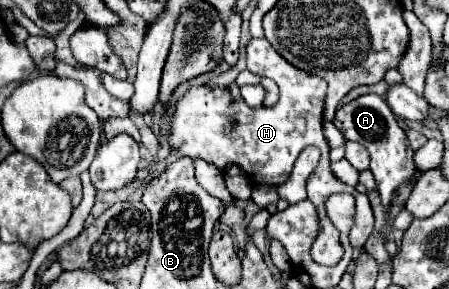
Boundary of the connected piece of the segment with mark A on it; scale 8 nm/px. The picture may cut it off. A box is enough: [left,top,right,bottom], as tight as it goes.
[332,94,418,210]

